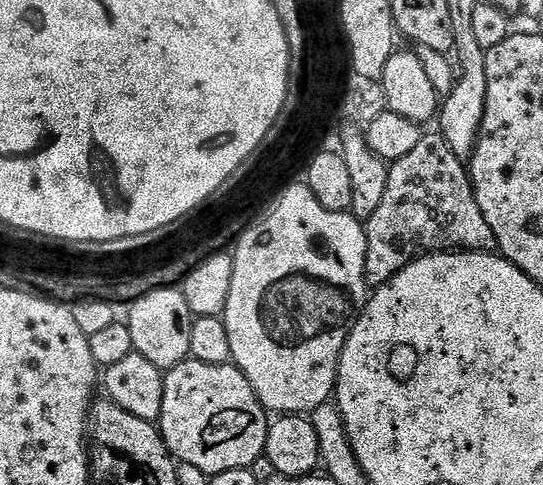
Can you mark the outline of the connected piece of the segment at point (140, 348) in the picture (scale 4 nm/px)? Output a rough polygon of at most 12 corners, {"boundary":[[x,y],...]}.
{"boundary":[[182,289],[140,293],[125,315],[135,353],[164,372],[188,361]]}

